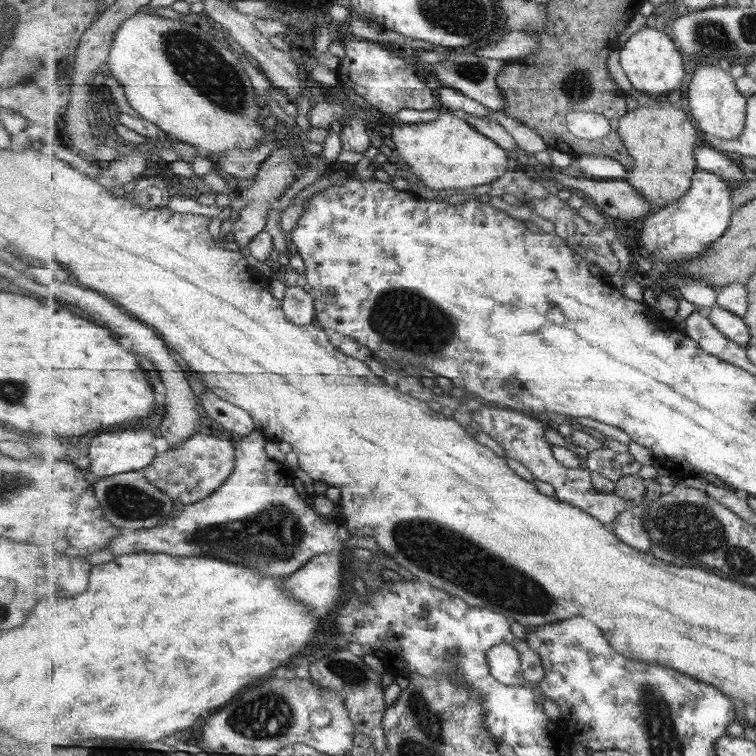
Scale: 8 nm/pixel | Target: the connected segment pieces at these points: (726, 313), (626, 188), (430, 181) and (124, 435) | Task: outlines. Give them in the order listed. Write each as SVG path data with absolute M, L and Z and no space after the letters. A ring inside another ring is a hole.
M718 305L709 310L707 316L727 338L742 344L745 348L753 341L750 326L743 321L743 317Z
M555 170L550 176L551 182L557 181L567 190L581 191L592 199L597 205L597 210L604 216L632 220L645 218L653 209L648 199L643 197L633 185L624 179L596 180L589 178L575 178ZM557 178L557 180L553 180Z
M444 109L439 118L433 122L407 124L396 121L390 136L395 144L395 149L409 166L410 172L433 192L491 184L502 178L507 172L520 167L515 155L499 146L499 143L487 138L487 135L475 130L475 127L471 126L462 115L451 110Z
M141 427L132 429L121 429L121 432L112 431L109 434L101 434L91 440L91 444L86 446L86 455L90 459L88 472L93 482L100 481L102 478L110 477L131 471L142 471L143 468L150 466L157 454L155 448L155 432L153 428Z

